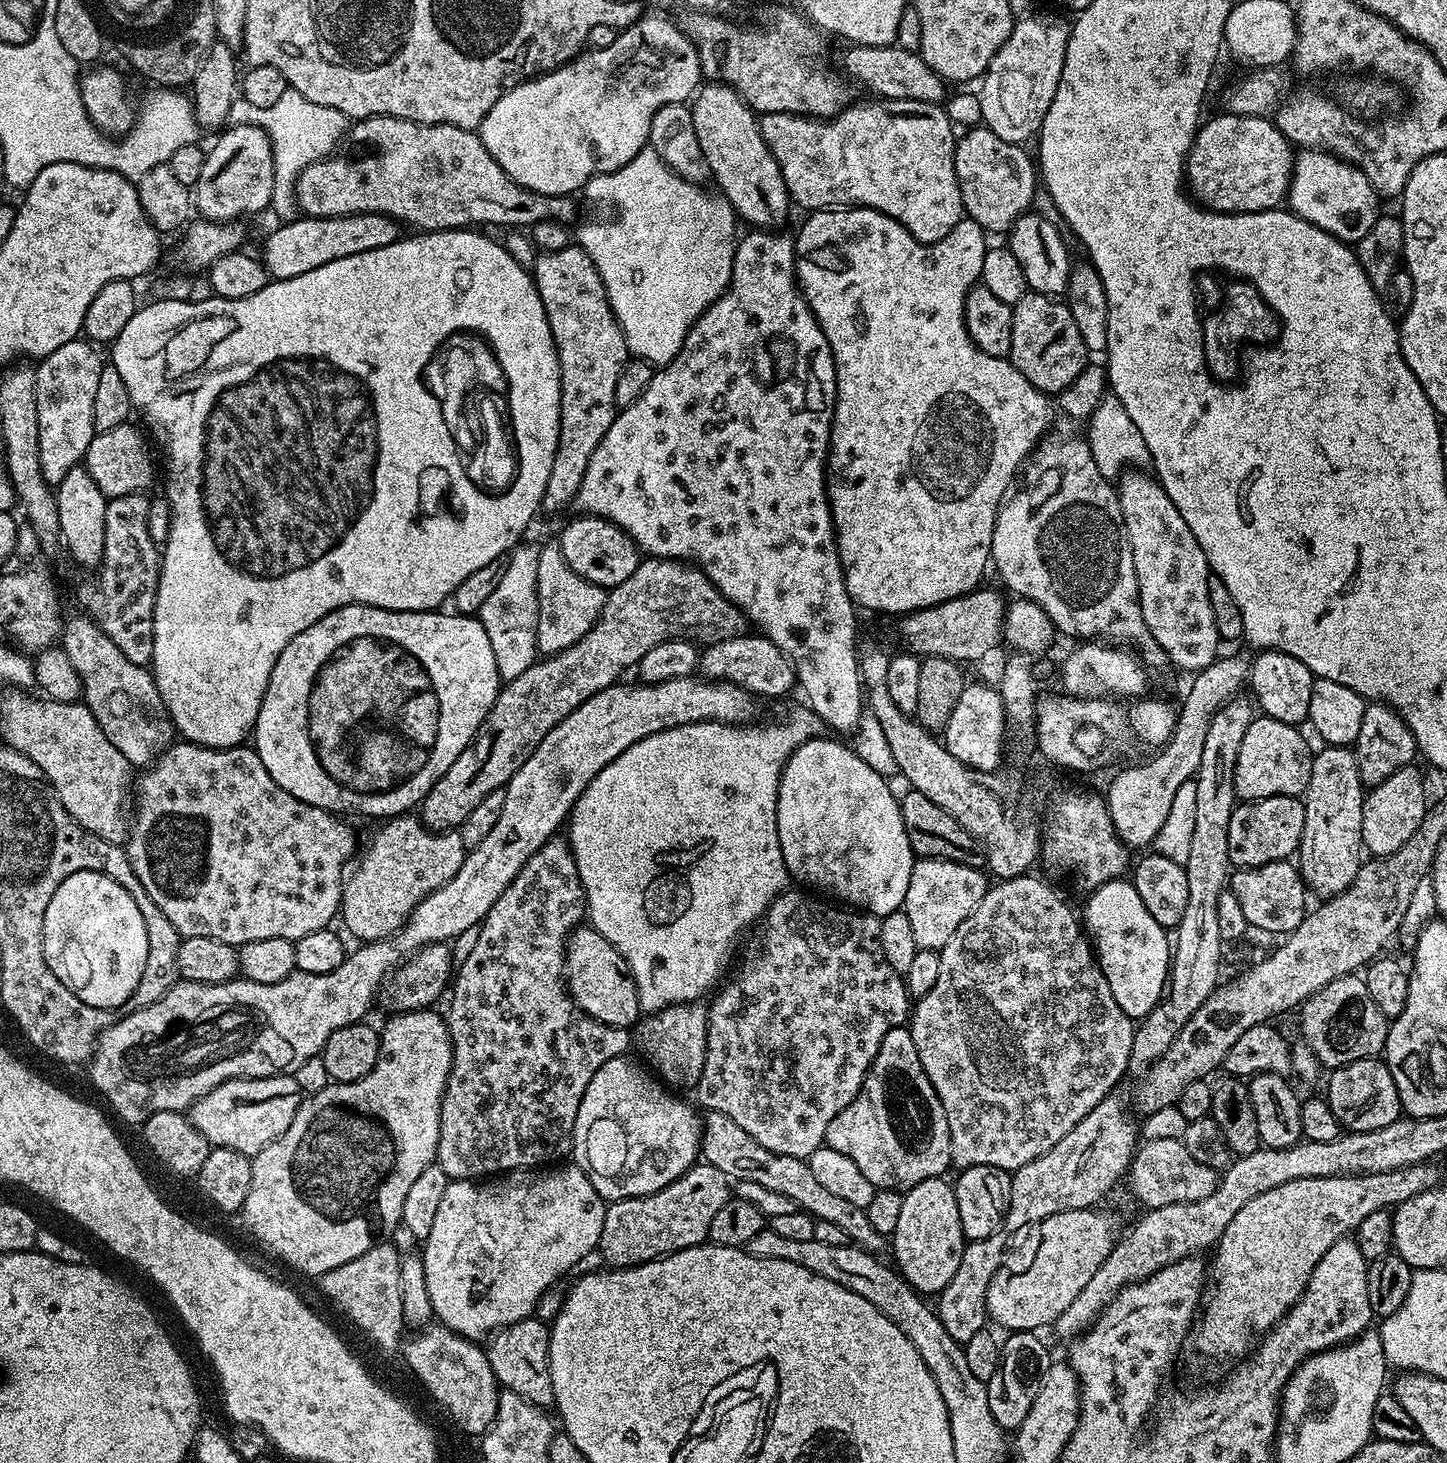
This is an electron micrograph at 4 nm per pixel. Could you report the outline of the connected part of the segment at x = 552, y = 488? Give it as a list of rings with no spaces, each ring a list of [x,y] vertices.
[[[569,246],[557,252],[545,252],[537,255],[534,267],[536,289],[542,298],[546,318],[550,322],[550,334],[554,338],[556,357],[560,363],[560,433],[558,450],[554,450],[554,466],[550,466],[550,478],[546,478],[543,511],[560,512],[576,499],[578,486],[586,475],[586,466],[590,466],[590,454],[598,450],[598,442],[610,430],[616,421],[617,406],[614,398],[614,386],[618,386],[618,374],[622,374],[630,359],[626,338],[620,329],[620,323],[612,312],[602,278],[590,262],[590,258],[578,246]]]

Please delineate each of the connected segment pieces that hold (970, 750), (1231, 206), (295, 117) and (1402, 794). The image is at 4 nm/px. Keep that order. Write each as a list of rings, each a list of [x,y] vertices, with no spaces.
[[[969,683],[963,690],[950,720],[942,731],[942,743],[954,758],[963,764],[977,768],[983,772],[997,771],[1001,766],[1000,759],[1004,756],[1004,740],[1006,744],[1006,725],[1004,722],[1004,703],[1000,701],[1000,693],[995,687],[987,688],[984,684]]]
[[[1221,114],[1213,120],[1205,119],[1200,127],[1196,129],[1196,137],[1192,143],[1192,149],[1188,152],[1188,163],[1186,165],[1186,188],[1194,197],[1197,204],[1213,212],[1271,212],[1279,209],[1285,203],[1288,195],[1288,187],[1292,181],[1292,165],[1294,163],[1294,148],[1288,139],[1276,128],[1271,119],[1262,116],[1233,116]]]
[[[288,88],[278,102],[269,108],[247,106],[243,109],[243,119],[264,129],[264,133],[272,139],[274,154],[274,190],[270,212],[277,216],[277,221],[287,222],[297,219],[296,179],[314,162],[332,155],[349,127],[349,117],[343,116],[330,106],[318,106],[318,102],[310,102],[310,98],[302,98],[298,90]]]
[[[1416,766],[1399,768],[1386,782],[1373,784],[1367,789],[1362,806],[1363,847],[1373,857],[1383,858],[1394,854],[1418,830],[1426,811],[1424,804],[1424,776]]]

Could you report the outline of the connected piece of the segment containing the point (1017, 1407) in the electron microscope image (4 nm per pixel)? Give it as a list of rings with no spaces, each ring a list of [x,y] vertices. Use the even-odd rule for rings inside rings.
[[[1035,1331],[1013,1332],[1003,1337],[1000,1345],[1000,1365],[994,1370],[994,1378],[986,1381],[990,1412],[994,1414],[994,1422],[1005,1430],[1015,1430],[1026,1422],[1026,1414],[1030,1414],[1030,1405],[1034,1402],[1034,1394],[1038,1394],[1038,1386],[1042,1382],[1042,1374],[1054,1362],[1054,1356],[1039,1340]]]

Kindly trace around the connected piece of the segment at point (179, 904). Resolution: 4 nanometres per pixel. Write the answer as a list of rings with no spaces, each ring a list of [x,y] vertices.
[[[174,742],[174,743],[172,743],[172,744],[171,744],[171,746],[170,746],[170,747],[168,747],[168,748],[167,748],[167,750],[166,750],[166,751],[164,751],[164,752],[163,752],[163,754],[162,754],[162,755],[161,755],[161,756],[160,756],[160,757],[158,757],[158,758],[157,758],[157,760],[155,760],[155,761],[154,761],[154,763],[152,763],[152,764],[149,764],[149,765],[147,765],[147,767],[145,767],[145,768],[144,768],[144,769],[143,769],[143,771],[141,771],[141,772],[144,772],[144,773],[142,773],[142,774],[141,774],[141,776],[140,776],[140,773],[139,773],[139,775],[137,775],[137,776],[136,776],[136,777],[135,777],[135,780],[134,780],[134,812],[135,812],[135,808],[136,808],[136,821],[135,821],[135,820],[134,820],[134,819],[133,819],[133,820],[132,820],[132,821],[131,821],[131,824],[130,824],[130,831],[129,831],[129,833],[128,833],[128,839],[127,839],[127,841],[126,841],[126,851],[127,851],[127,854],[128,854],[128,861],[129,861],[129,862],[130,862],[130,866],[131,866],[131,867],[132,867],[132,869],[133,869],[133,870],[134,870],[134,874],[138,874],[138,882],[142,882],[142,886],[146,886],[146,894],[150,894],[150,898],[151,898],[151,900],[153,900],[153,901],[154,901],[154,906],[158,906],[158,910],[162,910],[162,914],[166,914],[166,918],[170,918],[170,922],[174,922],[174,926],[175,926],[175,927],[176,927],[176,928],[177,928],[177,930],[179,930],[179,932],[180,932],[180,934],[181,934],[181,937],[185,937],[185,936],[205,936],[205,937],[206,937],[206,938],[218,938],[218,942],[226,942],[226,943],[227,943],[227,944],[234,944],[234,945],[237,945],[237,946],[239,946],[239,945],[242,945],[242,944],[249,944],[249,943],[250,943],[250,942],[262,942],[262,938],[286,938],[286,939],[287,939],[287,940],[290,940],[290,941],[293,941],[293,942],[295,942],[295,941],[297,941],[297,940],[301,940],[301,939],[302,939],[302,938],[306,938],[306,934],[314,934],[314,930],[322,930],[322,929],[323,929],[323,928],[326,928],[326,927],[329,927],[329,925],[331,925],[331,924],[332,924],[332,923],[333,923],[333,922],[332,922],[332,921],[331,921],[331,920],[332,920],[332,919],[334,919],[334,918],[335,918],[335,919],[337,919],[337,916],[338,916],[338,913],[339,913],[339,911],[340,911],[340,896],[341,896],[341,895],[342,895],[342,894],[343,894],[343,893],[344,893],[344,881],[345,881],[345,879],[346,879],[346,868],[345,868],[345,872],[344,872],[344,863],[346,863],[346,862],[347,862],[347,860],[348,860],[348,859],[350,859],[350,858],[351,858],[351,856],[352,856],[352,855],[354,855],[354,856],[353,856],[353,857],[355,857],[355,856],[356,856],[356,855],[357,855],[357,852],[356,852],[356,832],[355,832],[355,830],[354,830],[354,829],[352,829],[352,828],[351,828],[351,826],[350,826],[350,825],[348,825],[348,824],[347,824],[347,822],[346,822],[346,821],[344,821],[344,820],[347,820],[347,819],[344,819],[344,818],[341,818],[341,817],[340,817],[340,816],[339,816],[339,815],[336,815],[336,814],[333,814],[333,813],[331,813],[331,812],[327,812],[327,811],[326,811],[326,810],[325,810],[325,809],[324,809],[324,808],[319,808],[319,807],[318,807],[318,806],[310,806],[310,805],[309,805],[309,804],[307,804],[307,803],[306,803],[306,802],[302,802],[302,801],[301,801],[301,800],[299,800],[299,799],[298,799],[298,798],[294,798],[294,794],[290,794],[290,793],[289,793],[289,792],[287,792],[287,791],[286,791],[286,790],[282,790],[282,786],[278,786],[278,782],[274,782],[274,778],[270,778],[270,774],[269,774],[269,773],[268,773],[268,771],[267,771],[267,770],[266,770],[266,766],[262,766],[262,758],[258,758],[258,754],[257,754],[257,753],[256,753],[256,750],[255,750],[255,747],[252,747],[252,746],[237,746],[237,747],[235,747],[235,748],[207,748],[207,747],[206,747],[206,746],[202,746],[202,745],[201,745],[201,744],[194,744],[194,743],[191,743],[191,742]]]

